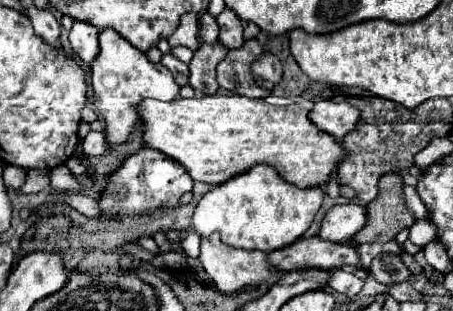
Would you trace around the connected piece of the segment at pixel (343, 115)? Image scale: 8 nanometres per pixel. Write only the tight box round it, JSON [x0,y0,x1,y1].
[308,99,360,139]

